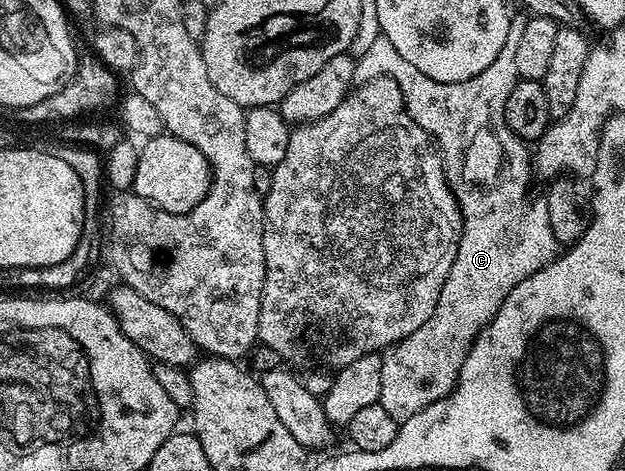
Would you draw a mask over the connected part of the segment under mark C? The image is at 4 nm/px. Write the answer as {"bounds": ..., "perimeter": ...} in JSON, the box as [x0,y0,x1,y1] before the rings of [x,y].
{"bounds":[355,17,559,421],"perimeter":[[[517,17],[510,18],[509,32],[507,33],[507,41],[503,45],[503,49],[499,53],[499,57],[495,57],[495,61],[491,61],[491,65],[487,65],[487,69],[483,69],[483,73],[479,73],[475,77],[471,77],[467,81],[459,81],[458,83],[440,83],[434,79],[429,79],[425,75],[417,74],[415,65],[411,65],[411,61],[403,61],[403,57],[399,57],[399,52],[395,50],[395,45],[391,45],[391,41],[387,41],[387,37],[381,34],[375,41],[371,49],[367,53],[363,53],[361,58],[357,59],[357,68],[355,69],[355,80],[364,81],[366,79],[374,79],[375,77],[383,77],[389,75],[393,79],[400,81],[402,84],[409,83],[408,90],[413,91],[441,91],[441,120],[438,121],[436,138],[439,140],[439,150],[441,153],[441,161],[445,165],[445,180],[449,183],[449,188],[452,189],[457,203],[461,207],[461,220],[465,227],[461,231],[461,240],[459,241],[459,249],[455,261],[451,265],[451,273],[447,273],[447,281],[443,285],[443,289],[439,293],[439,301],[435,305],[435,309],[431,313],[431,317],[427,317],[427,321],[423,325],[419,325],[419,329],[415,329],[415,333],[411,333],[411,337],[407,337],[403,341],[394,343],[388,348],[387,354],[383,358],[383,378],[379,384],[379,402],[382,407],[391,413],[391,417],[398,421],[404,421],[415,417],[415,413],[419,413],[423,409],[427,409],[427,405],[431,405],[435,401],[439,401],[443,397],[447,397],[453,392],[457,386],[457,378],[463,369],[463,361],[467,361],[469,350],[472,349],[477,335],[486,325],[495,317],[495,313],[499,313],[499,305],[503,305],[503,301],[507,301],[507,293],[511,293],[511,289],[515,289],[515,285],[519,285],[519,281],[527,281],[527,277],[531,277],[531,273],[539,273],[539,269],[543,269],[549,263],[553,262],[559,254],[559,244],[555,233],[551,233],[551,221],[547,217],[547,205],[544,198],[528,199],[525,194],[529,191],[529,171],[531,175],[531,151],[527,148],[526,140],[515,135],[513,131],[505,124],[505,110],[507,109],[507,97],[511,97],[511,89],[515,89],[518,76],[515,69],[515,49],[518,48],[519,37],[522,36],[526,20]]]}

